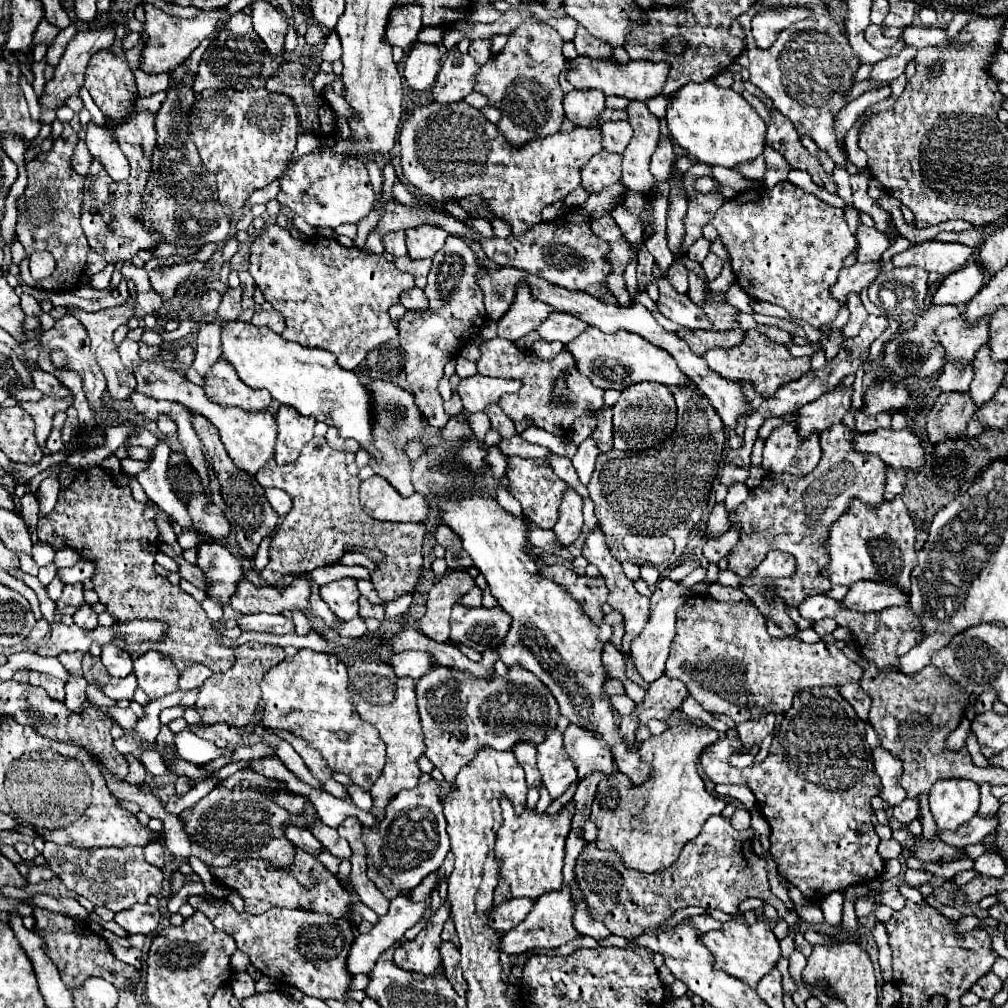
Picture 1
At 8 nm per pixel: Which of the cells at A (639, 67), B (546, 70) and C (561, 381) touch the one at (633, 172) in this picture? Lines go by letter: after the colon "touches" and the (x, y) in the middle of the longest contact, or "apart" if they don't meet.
A: touches (636, 100)
B: apart
C: apart

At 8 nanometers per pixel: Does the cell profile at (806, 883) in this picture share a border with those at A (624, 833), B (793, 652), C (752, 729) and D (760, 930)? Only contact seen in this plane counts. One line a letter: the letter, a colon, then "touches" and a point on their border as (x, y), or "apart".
A: touches (706, 748)
B: touches (808, 688)
C: touches (742, 743)
D: apart

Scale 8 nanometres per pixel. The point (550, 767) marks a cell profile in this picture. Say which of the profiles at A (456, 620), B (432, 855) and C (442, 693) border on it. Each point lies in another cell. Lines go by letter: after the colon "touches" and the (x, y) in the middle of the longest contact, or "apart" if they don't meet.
A: apart
B: apart
C: touches (546, 736)

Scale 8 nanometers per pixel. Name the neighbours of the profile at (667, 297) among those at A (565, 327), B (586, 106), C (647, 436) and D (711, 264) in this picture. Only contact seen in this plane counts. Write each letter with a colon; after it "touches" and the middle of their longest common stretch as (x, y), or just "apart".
A: apart
B: apart
C: apart
D: apart

